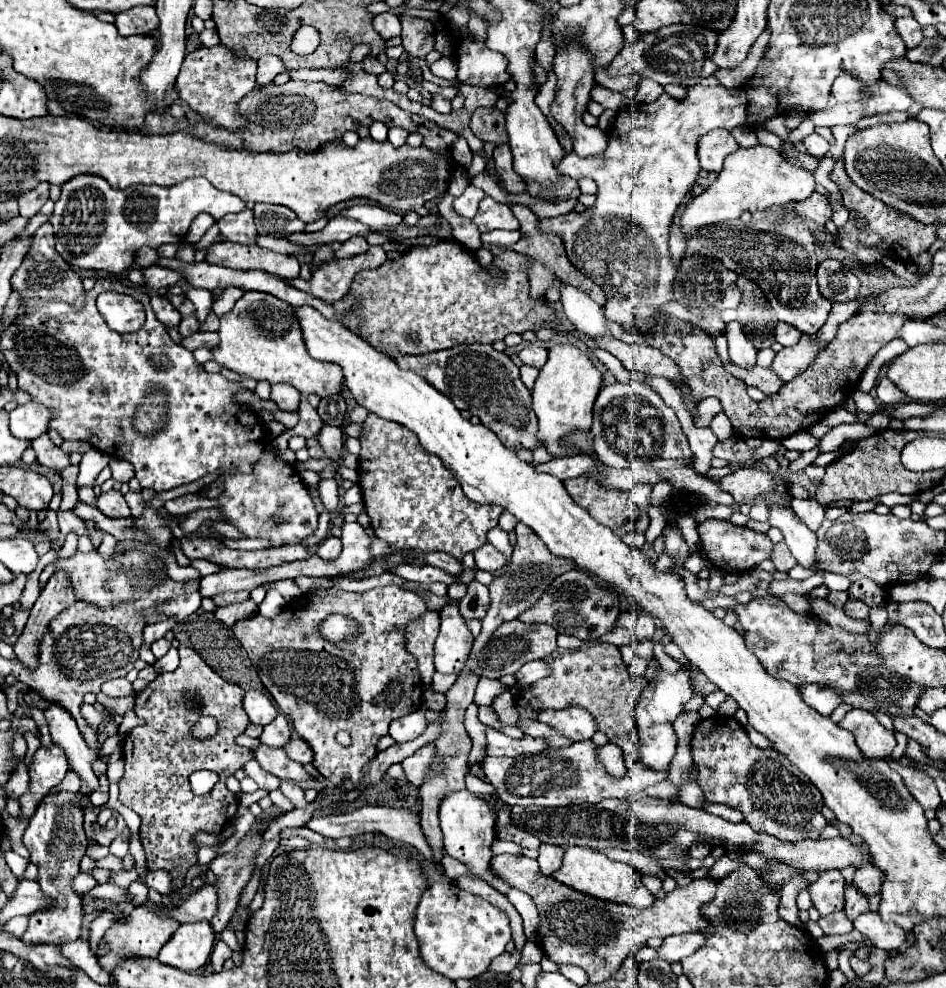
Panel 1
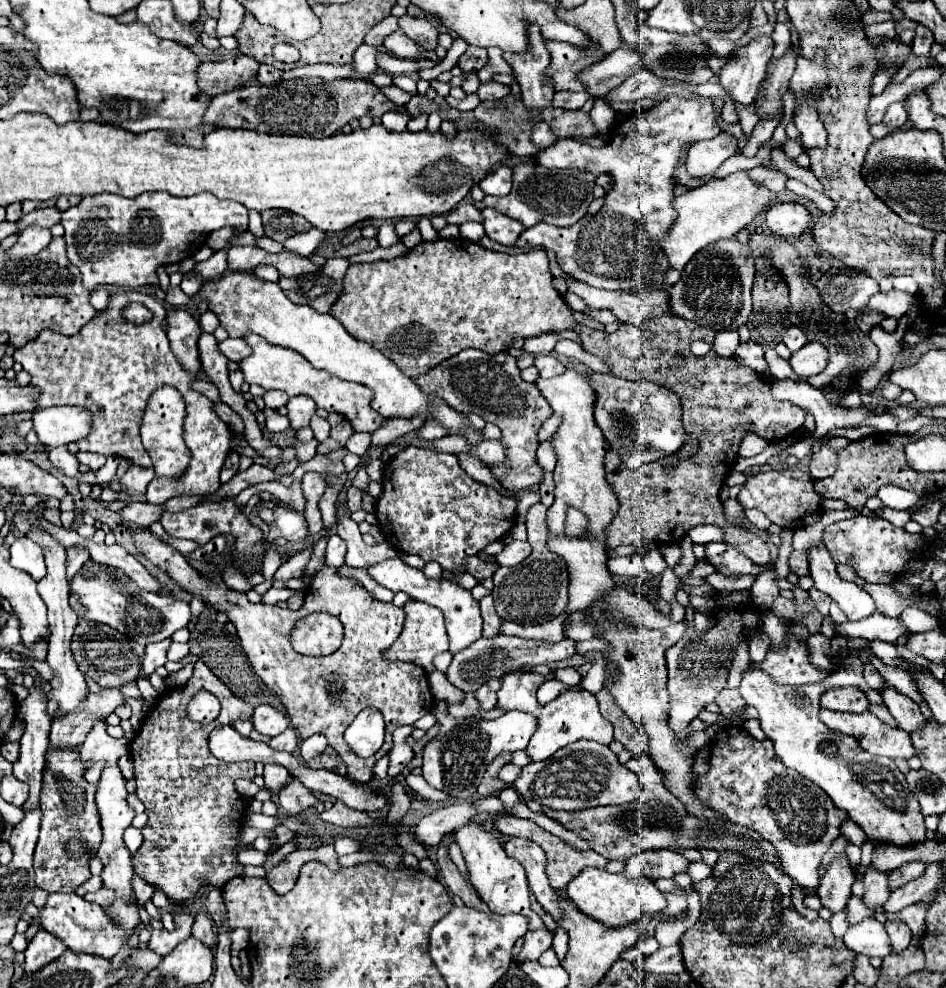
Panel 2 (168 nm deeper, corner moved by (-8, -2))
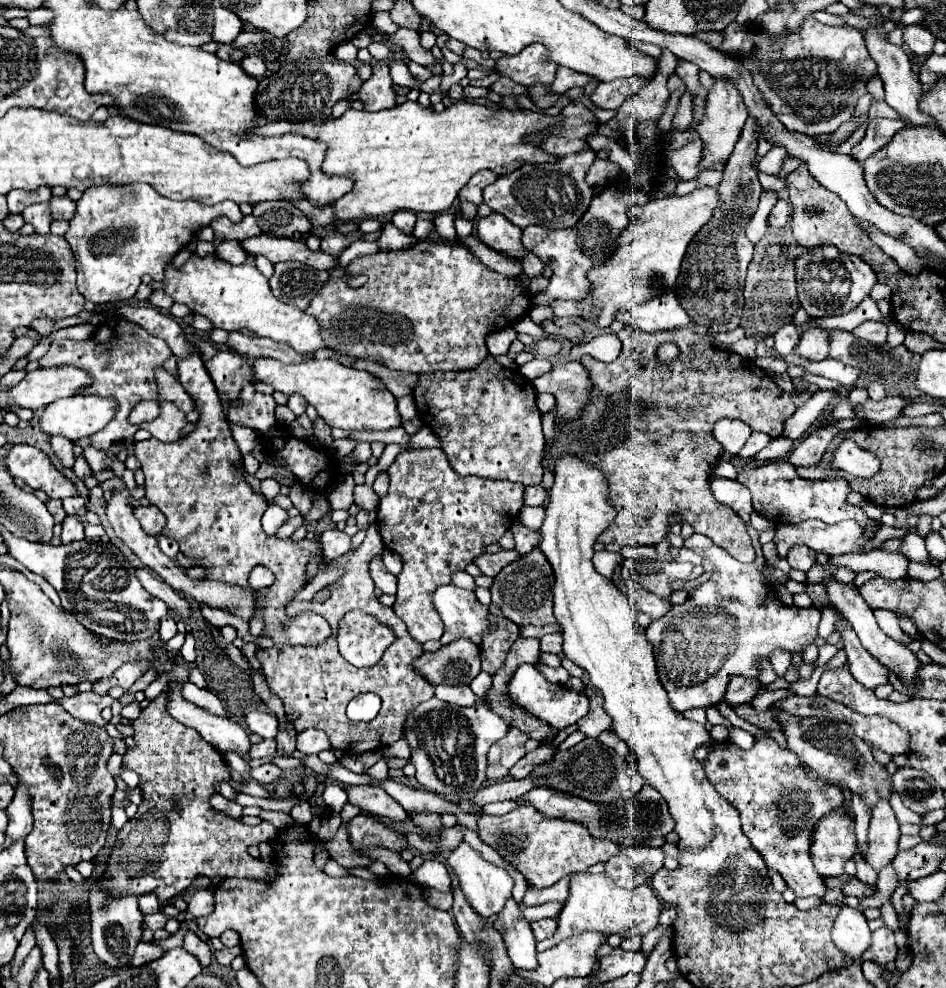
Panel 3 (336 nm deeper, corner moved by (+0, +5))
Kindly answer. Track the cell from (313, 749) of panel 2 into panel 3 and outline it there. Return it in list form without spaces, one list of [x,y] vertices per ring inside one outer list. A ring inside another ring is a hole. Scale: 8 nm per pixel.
[[[305,730],[297,734],[297,750],[303,754],[319,754],[321,750],[333,750],[325,732]]]

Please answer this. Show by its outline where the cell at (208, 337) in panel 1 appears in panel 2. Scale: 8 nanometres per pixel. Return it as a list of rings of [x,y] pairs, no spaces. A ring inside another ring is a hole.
[[[225,339],[223,343],[219,343],[219,351],[221,351],[229,361],[235,361],[235,363],[239,363],[241,359],[245,359],[245,357],[251,355],[249,345],[245,343],[245,339]]]

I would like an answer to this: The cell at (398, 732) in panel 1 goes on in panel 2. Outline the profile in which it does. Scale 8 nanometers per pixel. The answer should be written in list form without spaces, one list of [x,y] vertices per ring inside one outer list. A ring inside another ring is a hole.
[[[403,725],[397,727],[397,731],[393,733],[393,749],[389,751],[389,779],[395,779],[397,775],[401,775],[401,771],[409,765],[409,761],[413,759],[413,751],[411,747],[405,743],[405,739],[413,733],[411,725]]]

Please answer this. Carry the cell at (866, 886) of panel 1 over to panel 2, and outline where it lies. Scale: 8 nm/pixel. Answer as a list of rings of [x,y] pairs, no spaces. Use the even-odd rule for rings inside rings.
[[[911,861],[911,863],[905,863],[903,867],[897,867],[889,873],[889,887],[895,889],[895,887],[901,887],[903,883],[909,883],[913,879],[917,879],[917,875],[921,875],[921,871],[925,871],[925,863],[921,861]]]

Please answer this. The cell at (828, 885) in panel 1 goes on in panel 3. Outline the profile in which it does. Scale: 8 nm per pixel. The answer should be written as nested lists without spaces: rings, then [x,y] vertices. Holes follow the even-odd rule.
[[[841,808],[829,812],[821,818],[813,832],[813,848],[811,858],[815,870],[823,878],[841,876],[843,864],[857,852],[855,842],[855,824],[851,818],[841,814]]]

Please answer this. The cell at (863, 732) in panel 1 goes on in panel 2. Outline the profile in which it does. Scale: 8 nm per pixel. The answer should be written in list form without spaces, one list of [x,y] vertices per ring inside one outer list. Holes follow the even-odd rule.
[[[821,709],[819,715],[821,715],[821,721],[829,725],[833,731],[853,735],[855,739],[859,739],[859,745],[873,755],[885,755],[891,759],[897,759],[897,757],[911,759],[915,755],[909,733],[901,731],[899,727],[885,725],[873,713],[845,715],[839,711]]]

